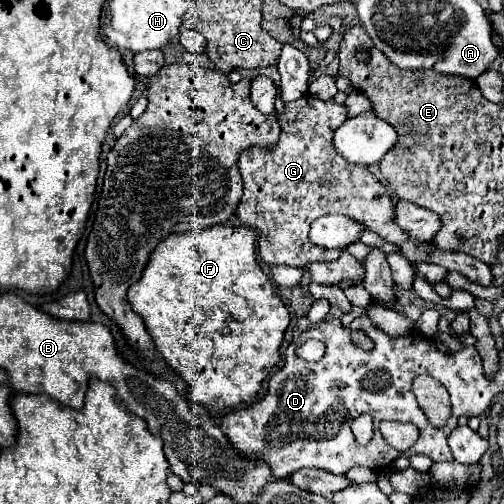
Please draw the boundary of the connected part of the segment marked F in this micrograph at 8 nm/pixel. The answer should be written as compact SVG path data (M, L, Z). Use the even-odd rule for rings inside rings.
M214 225L202 231L190 231L190 233L172 233L168 235L150 255L150 261L140 277L138 283L134 283L128 291L128 301L132 305L132 309L142 317L148 335L152 337L156 349L162 353L162 357L166 359L166 363L182 377L182 379L190 385L187 388L187 397L189 400L196 402L200 407L204 407L210 413L220 413L220 411L228 411L240 405L250 405L258 391L262 389L262 381L270 375L270 371L278 365L280 361L280 345L284 341L284 331L290 323L290 313L286 309L286 305L282 303L282 299L274 293L270 279L262 273L260 265L256 263L256 233L252 233L252 229L248 229L246 225L240 227L228 227L228 225Z

